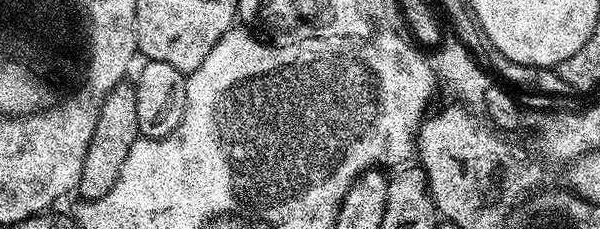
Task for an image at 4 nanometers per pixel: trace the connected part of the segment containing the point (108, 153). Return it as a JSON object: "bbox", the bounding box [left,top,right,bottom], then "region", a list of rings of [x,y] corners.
{"bbox":[78,82,140,202],"region":[[[125,82],[114,86],[110,94],[102,102],[102,110],[98,114],[98,124],[90,138],[90,146],[86,150],[86,158],[82,166],[82,176],[78,196],[81,201],[87,202],[102,198],[118,182],[122,162],[126,162],[126,154],[130,154],[130,146],[140,136],[138,130],[138,98],[135,87]]]}

